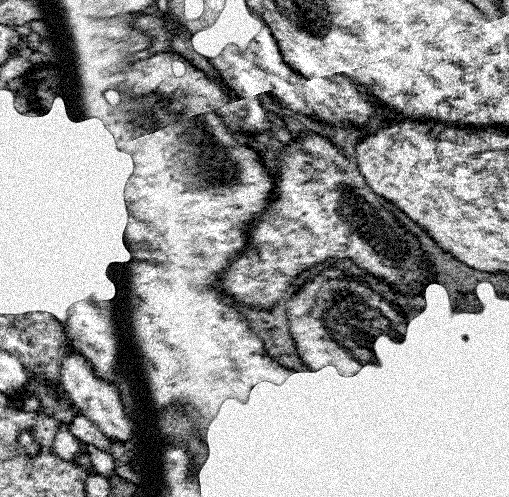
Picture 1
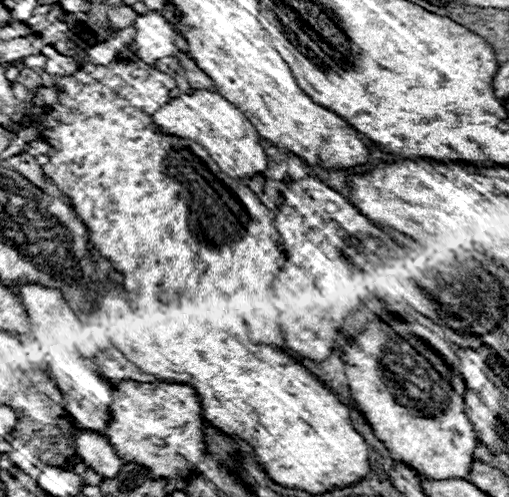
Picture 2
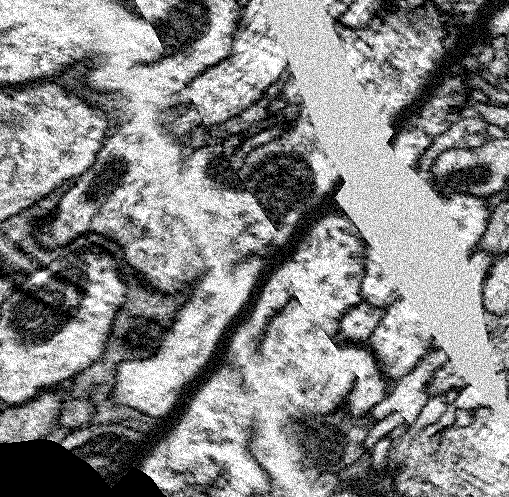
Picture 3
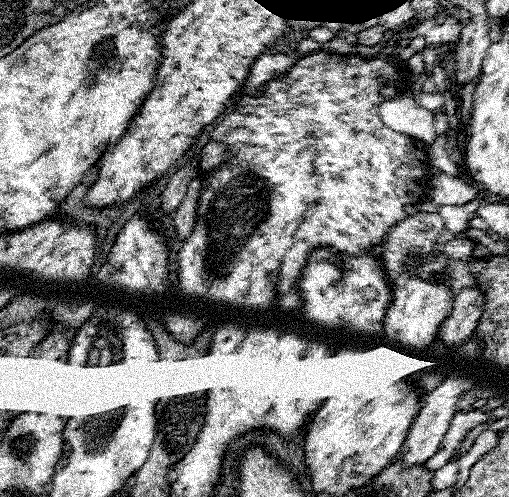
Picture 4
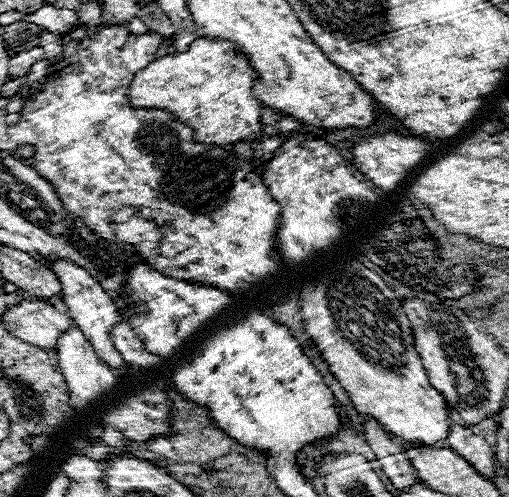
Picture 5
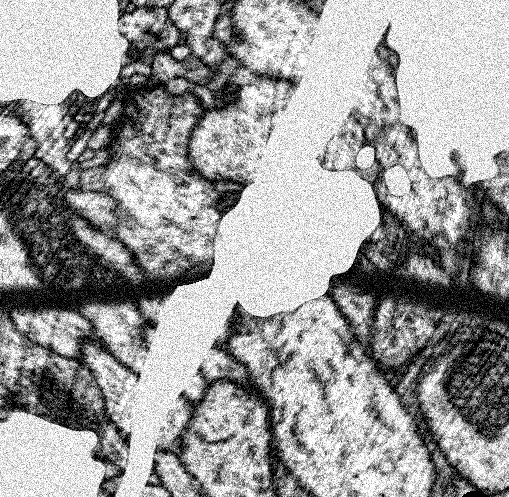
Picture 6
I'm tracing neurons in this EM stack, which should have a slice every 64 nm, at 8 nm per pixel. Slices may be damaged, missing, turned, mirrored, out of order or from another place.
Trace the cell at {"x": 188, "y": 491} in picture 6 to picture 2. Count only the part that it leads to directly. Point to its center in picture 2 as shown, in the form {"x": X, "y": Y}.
{"x": 94, "y": 447}

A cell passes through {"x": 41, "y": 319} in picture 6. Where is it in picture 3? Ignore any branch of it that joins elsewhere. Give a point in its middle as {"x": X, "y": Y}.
{"x": 507, "y": 284}

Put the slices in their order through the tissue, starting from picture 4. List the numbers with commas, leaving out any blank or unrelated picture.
4, 3, 1, 2, 5, 6

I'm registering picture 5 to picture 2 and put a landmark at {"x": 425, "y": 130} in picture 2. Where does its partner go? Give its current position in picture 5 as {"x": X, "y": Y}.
{"x": 432, "y": 99}

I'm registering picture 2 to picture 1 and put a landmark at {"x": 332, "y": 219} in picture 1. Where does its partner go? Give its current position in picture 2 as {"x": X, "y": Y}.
{"x": 329, "y": 258}

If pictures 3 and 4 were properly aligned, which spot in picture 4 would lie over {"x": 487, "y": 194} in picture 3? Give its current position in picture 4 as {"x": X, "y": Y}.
{"x": 444, "y": 290}

